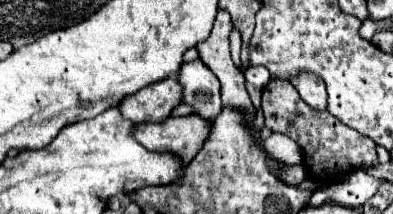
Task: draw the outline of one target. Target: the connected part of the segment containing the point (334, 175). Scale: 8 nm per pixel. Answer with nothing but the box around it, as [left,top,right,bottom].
[261,79,377,186]

